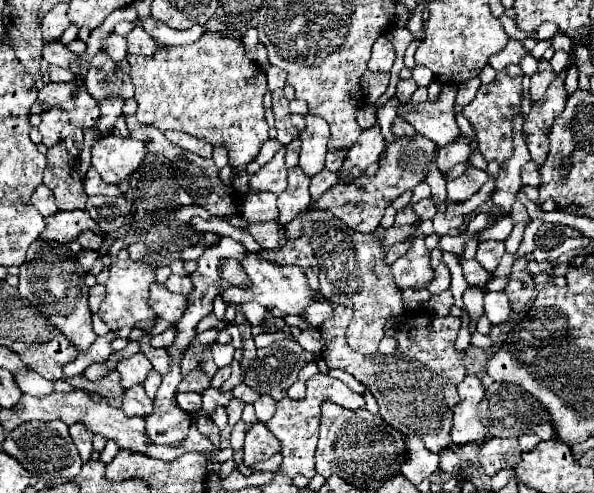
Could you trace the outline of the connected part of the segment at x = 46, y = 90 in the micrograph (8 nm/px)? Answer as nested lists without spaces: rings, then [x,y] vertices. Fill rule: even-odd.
[[[79,81],[71,83],[37,83],[39,91],[39,103],[43,107],[43,113],[53,109],[55,105],[69,113],[69,119],[79,129],[91,129],[97,123],[99,117],[99,103],[85,93],[83,85],[77,85]]]

